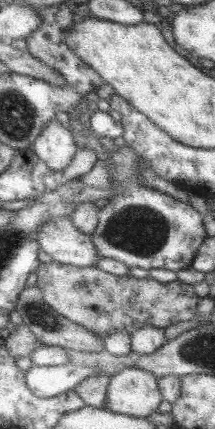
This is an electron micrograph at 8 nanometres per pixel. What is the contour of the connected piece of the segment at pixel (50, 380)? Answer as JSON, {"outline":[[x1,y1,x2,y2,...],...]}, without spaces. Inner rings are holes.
{"outline":[[69,362,69,364,59,366,37,366,32,365,26,372,27,385,29,389,42,398,57,397,59,394,64,394,71,390,76,390,77,386,83,380,89,378,91,375,99,375,102,372,100,368,89,368,88,366,79,365,77,363]]}

